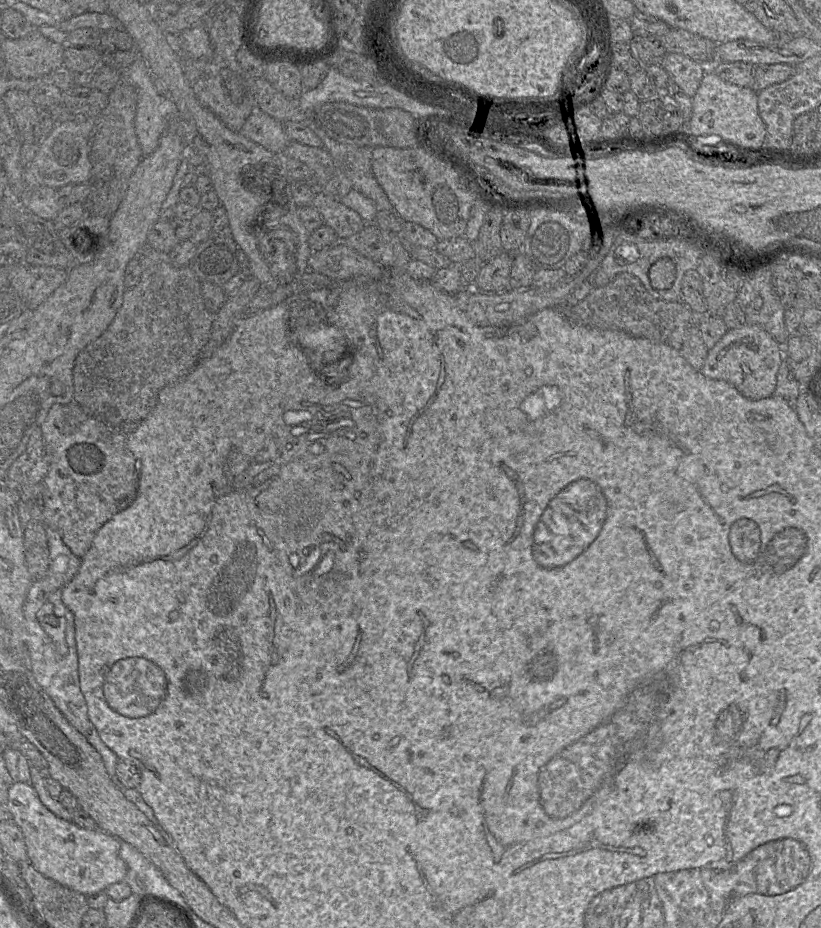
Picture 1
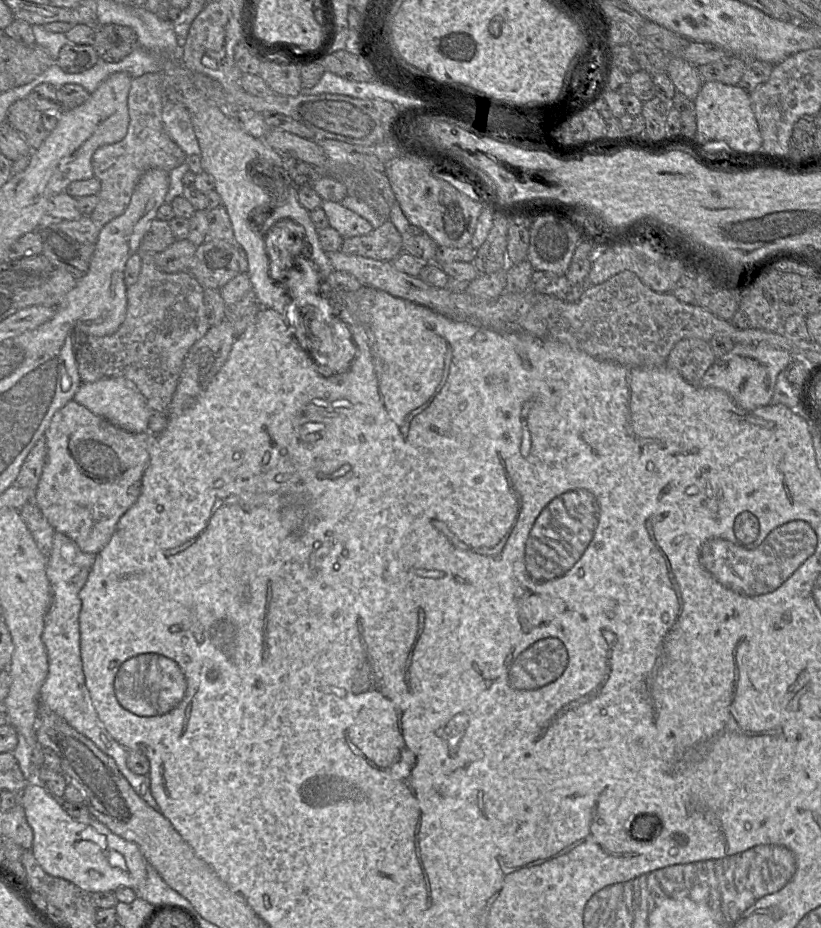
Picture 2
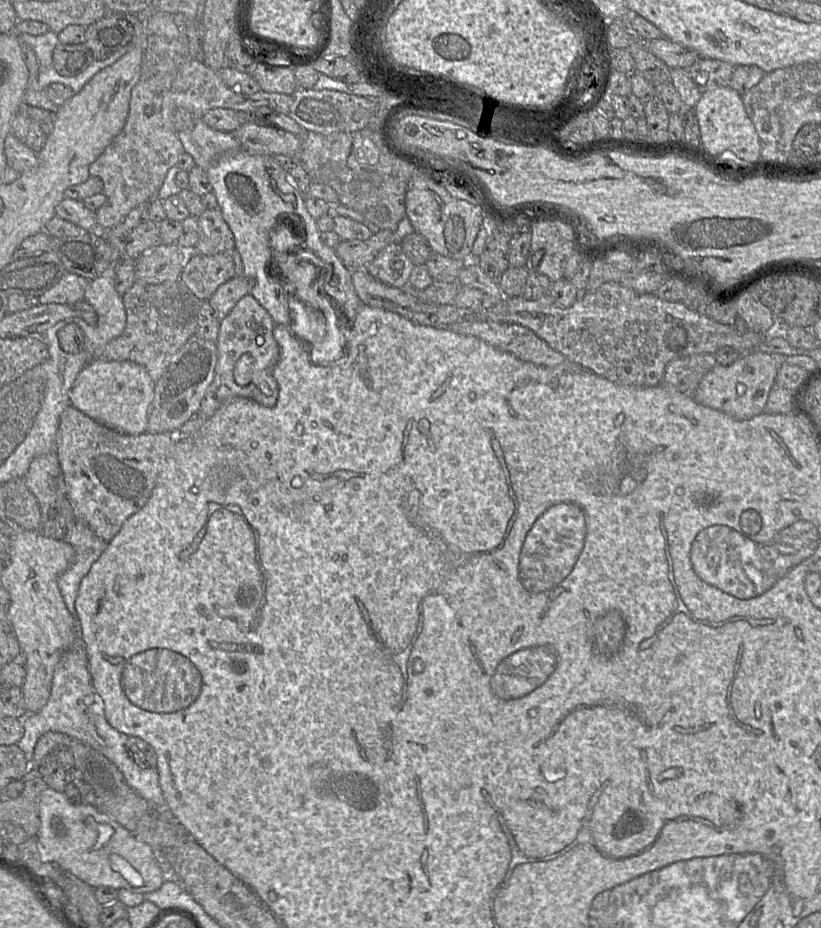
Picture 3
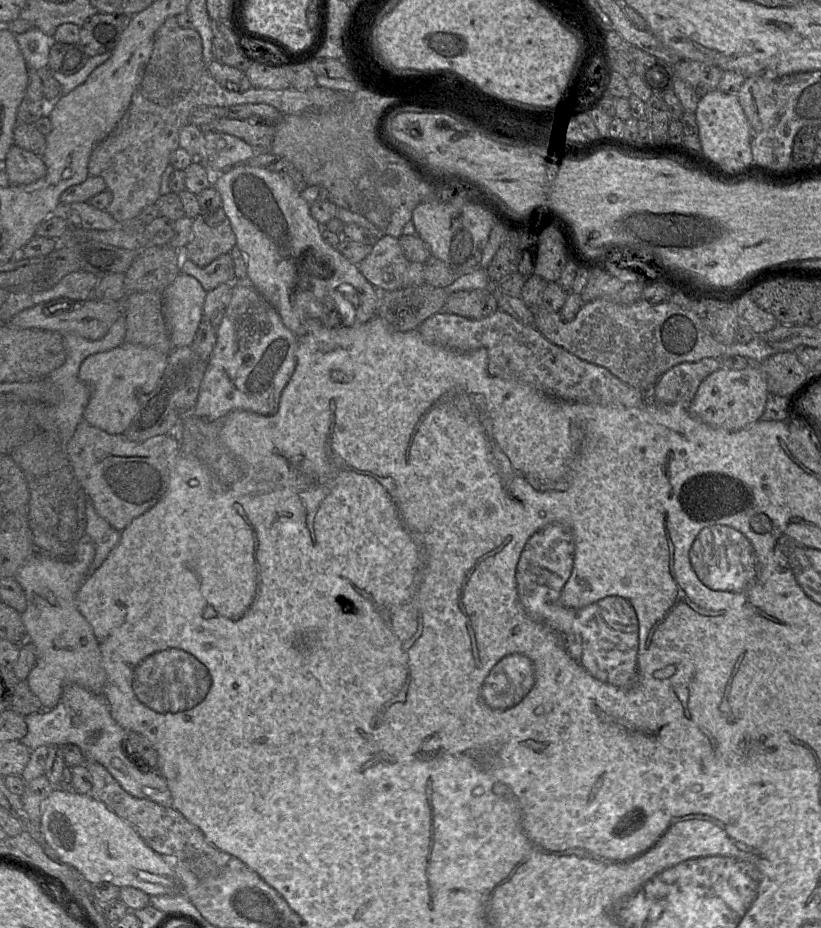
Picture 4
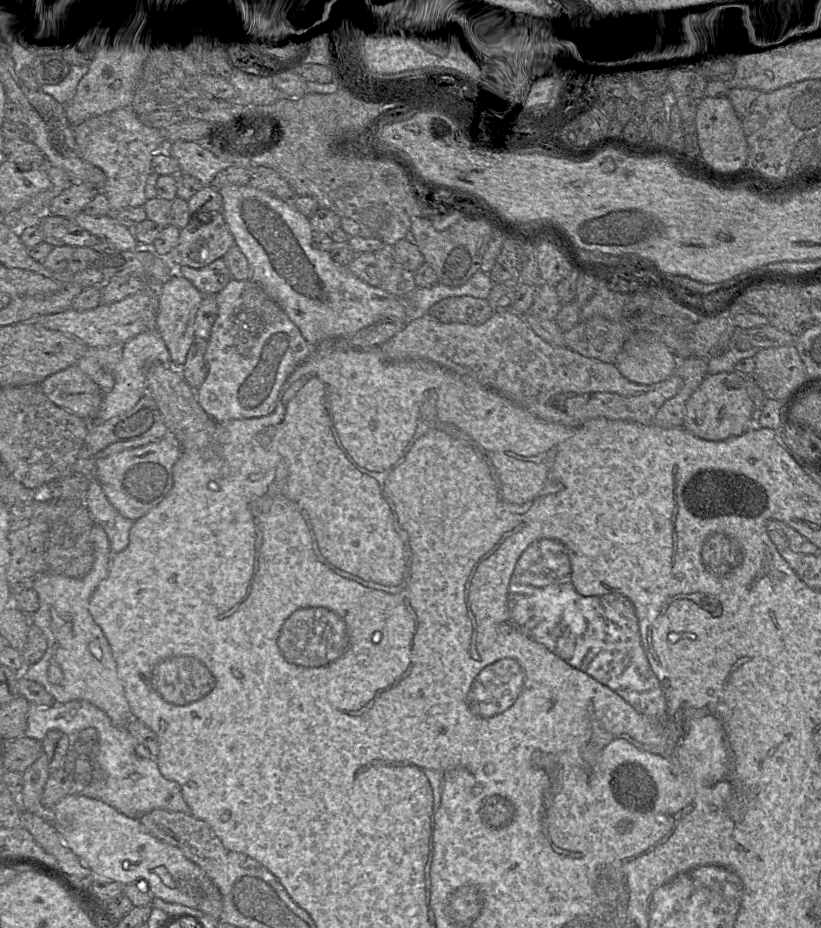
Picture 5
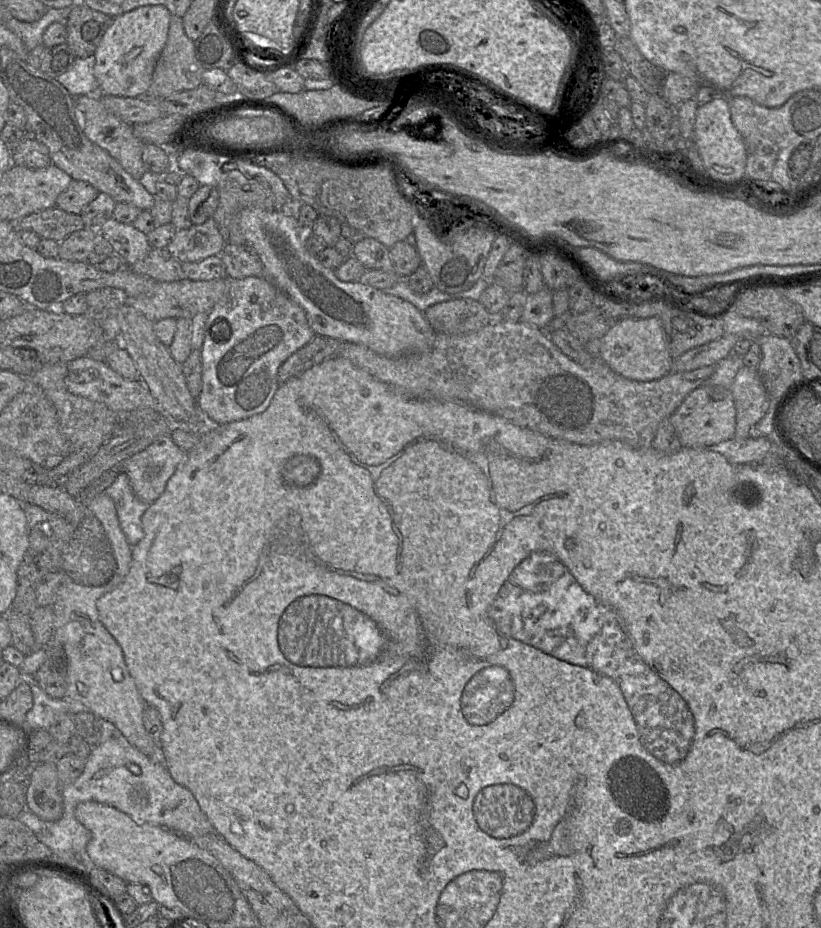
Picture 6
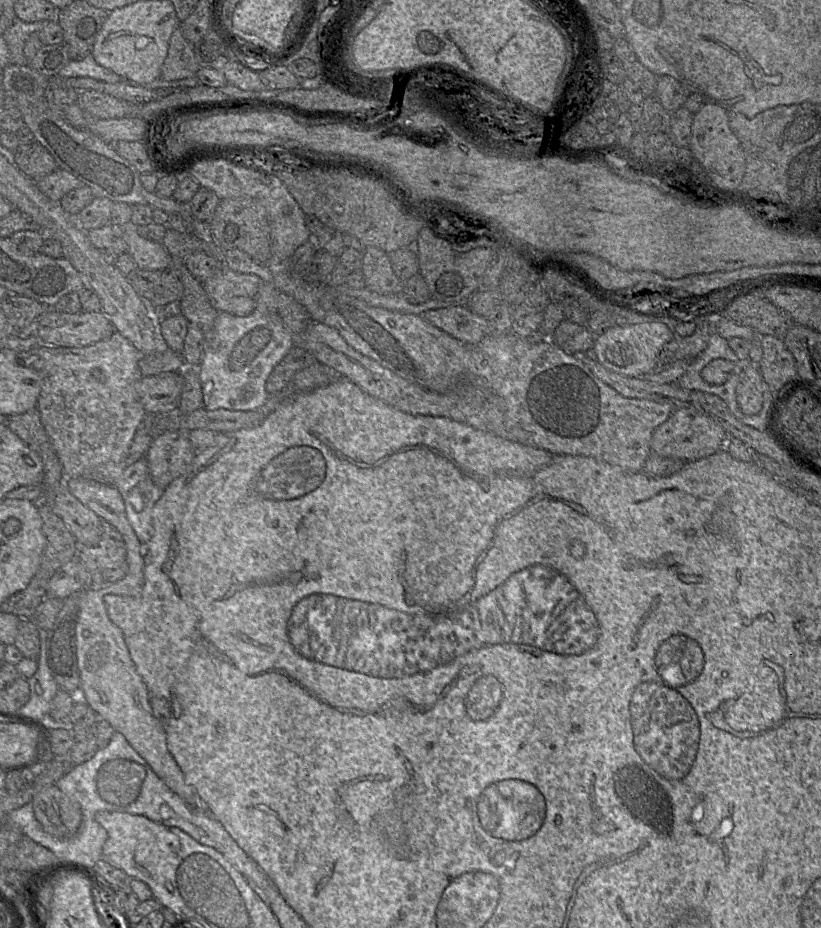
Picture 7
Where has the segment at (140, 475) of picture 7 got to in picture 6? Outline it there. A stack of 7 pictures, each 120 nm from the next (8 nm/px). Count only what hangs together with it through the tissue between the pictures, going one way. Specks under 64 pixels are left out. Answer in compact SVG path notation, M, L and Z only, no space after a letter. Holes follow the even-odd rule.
M125 472L117 476L105 493L113 500L120 527L129 545L134 547L144 536L142 516L150 504L135 495Z

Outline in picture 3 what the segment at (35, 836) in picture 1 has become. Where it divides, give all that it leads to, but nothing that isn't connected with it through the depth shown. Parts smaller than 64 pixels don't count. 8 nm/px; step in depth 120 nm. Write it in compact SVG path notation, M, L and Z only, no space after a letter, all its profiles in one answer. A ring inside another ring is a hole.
M46 788L41 792L39 799L39 820L36 839L41 847L41 860L57 863L92 888L107 886L115 890L126 889L130 892L146 894L158 890L165 881L165 873L153 849L136 839L111 817L99 811L95 805L74 804L63 792Z

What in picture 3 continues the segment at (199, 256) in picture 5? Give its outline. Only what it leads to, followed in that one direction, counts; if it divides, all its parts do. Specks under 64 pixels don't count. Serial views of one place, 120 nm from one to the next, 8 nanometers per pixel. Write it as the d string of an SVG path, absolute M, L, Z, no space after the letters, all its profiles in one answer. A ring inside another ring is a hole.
M205 209L198 217L199 238L194 251L202 255L232 252L234 235L223 218L221 209Z

